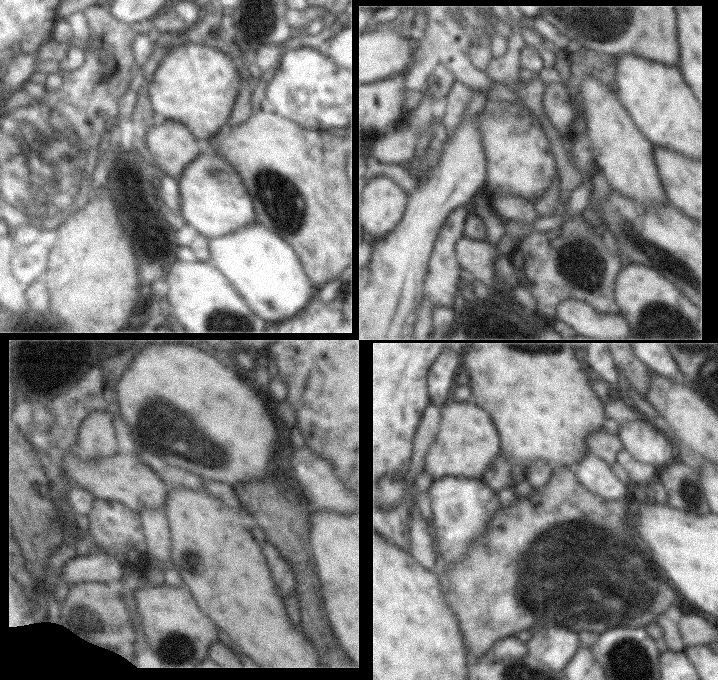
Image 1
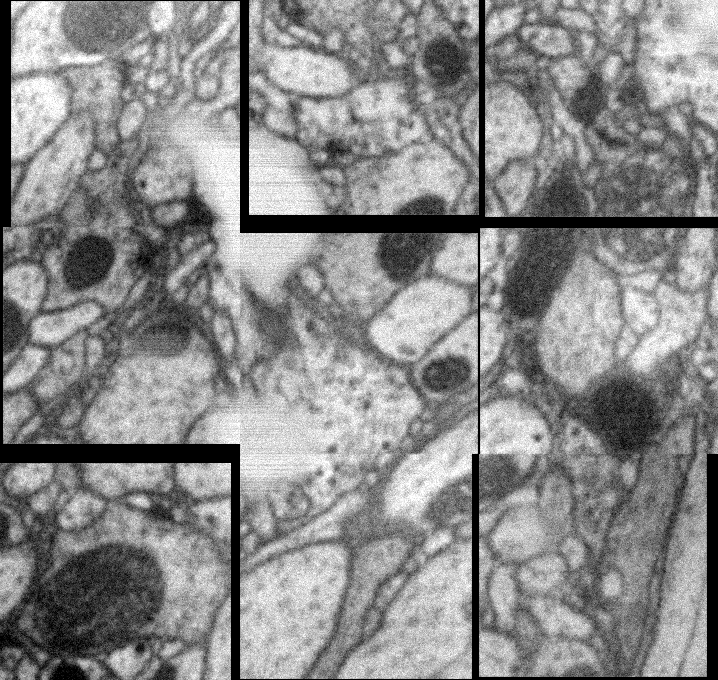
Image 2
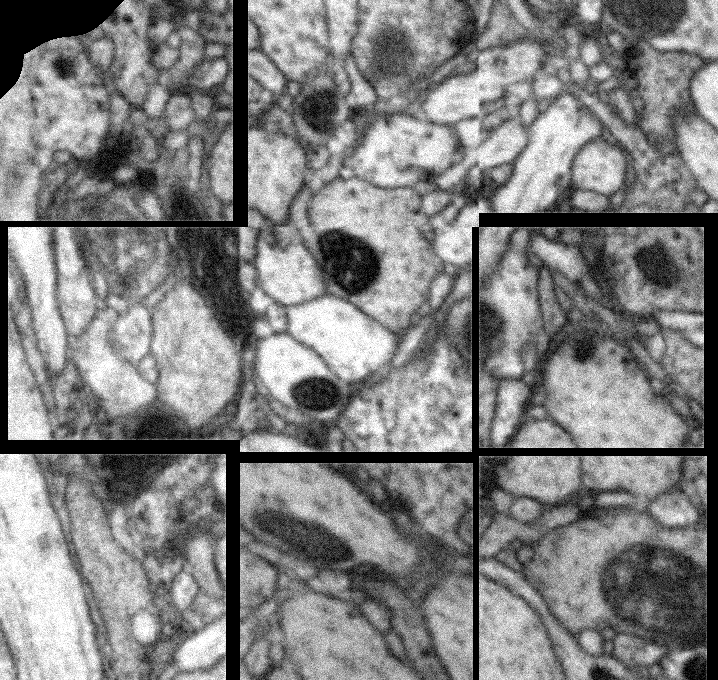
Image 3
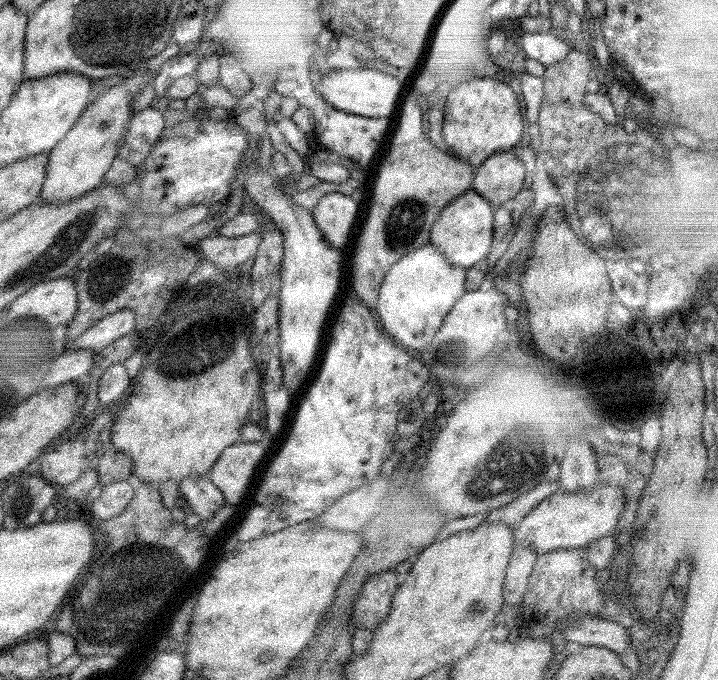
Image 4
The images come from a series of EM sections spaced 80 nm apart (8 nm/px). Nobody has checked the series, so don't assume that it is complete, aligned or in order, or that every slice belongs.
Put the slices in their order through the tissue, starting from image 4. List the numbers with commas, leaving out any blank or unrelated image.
4, 1, 2, 3

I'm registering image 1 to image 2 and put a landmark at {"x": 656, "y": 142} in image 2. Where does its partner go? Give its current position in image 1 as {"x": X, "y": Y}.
{"x": 34, "y": 101}

